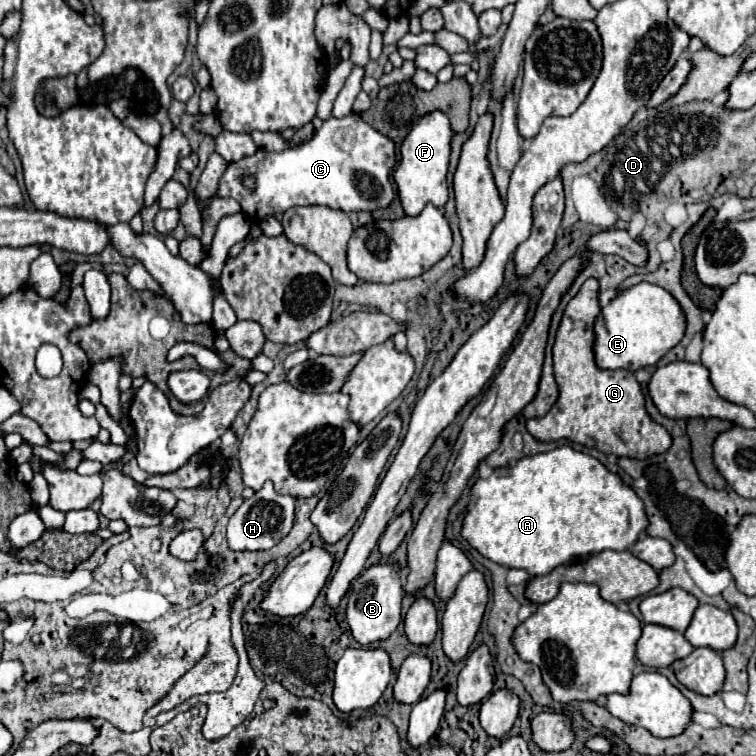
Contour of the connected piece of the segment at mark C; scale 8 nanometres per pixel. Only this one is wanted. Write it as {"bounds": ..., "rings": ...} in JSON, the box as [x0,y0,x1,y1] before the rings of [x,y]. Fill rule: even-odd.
{"bounds":[216,113,394,223],"rings":[[[352,113],[342,119],[332,117],[324,121],[324,125],[314,131],[312,139],[298,149],[282,149],[274,153],[260,149],[252,157],[230,163],[220,179],[216,195],[234,197],[242,205],[244,215],[254,223],[302,205],[326,205],[344,213],[386,209],[394,201],[390,183],[394,165],[394,141],[364,123],[360,115]],[[248,175],[256,179],[254,189],[246,189],[244,183],[240,183],[240,179]]]}

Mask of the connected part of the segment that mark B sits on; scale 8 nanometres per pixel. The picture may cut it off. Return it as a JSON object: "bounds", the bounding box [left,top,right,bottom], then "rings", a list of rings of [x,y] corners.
{"bounds":[346,563,402,645],"rings":[[[376,563],[368,569],[364,569],[350,585],[350,597],[348,597],[348,609],[346,609],[346,621],[350,625],[350,631],[354,639],[360,645],[368,645],[380,639],[388,639],[392,631],[400,623],[400,601],[402,601],[402,579],[394,563]]]}

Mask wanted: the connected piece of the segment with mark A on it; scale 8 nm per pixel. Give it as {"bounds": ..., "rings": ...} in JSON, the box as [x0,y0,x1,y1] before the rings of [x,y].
{"bounds":[462,445,648,577],"rings":[[[562,445],[554,451],[524,457],[512,467],[494,469],[488,479],[478,479],[472,487],[476,505],[462,523],[462,537],[486,559],[508,569],[524,569],[532,577],[548,575],[558,565],[596,555],[602,551],[630,549],[648,527],[642,499],[616,473],[610,473],[598,459]]]}

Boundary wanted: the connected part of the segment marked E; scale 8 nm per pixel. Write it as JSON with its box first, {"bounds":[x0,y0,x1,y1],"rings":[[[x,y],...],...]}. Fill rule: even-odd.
{"bounds":[596,283,686,371],"rings":[[[638,283],[622,291],[602,309],[596,325],[596,363],[602,369],[636,371],[658,363],[672,347],[680,343],[686,331],[686,317],[680,303],[662,287]]]}

